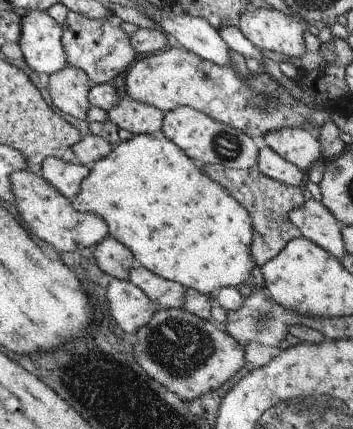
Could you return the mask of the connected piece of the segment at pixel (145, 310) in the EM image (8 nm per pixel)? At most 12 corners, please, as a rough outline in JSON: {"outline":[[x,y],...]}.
{"outline":[[113,278],[106,294],[114,320],[134,335],[158,311],[129,280]]}

